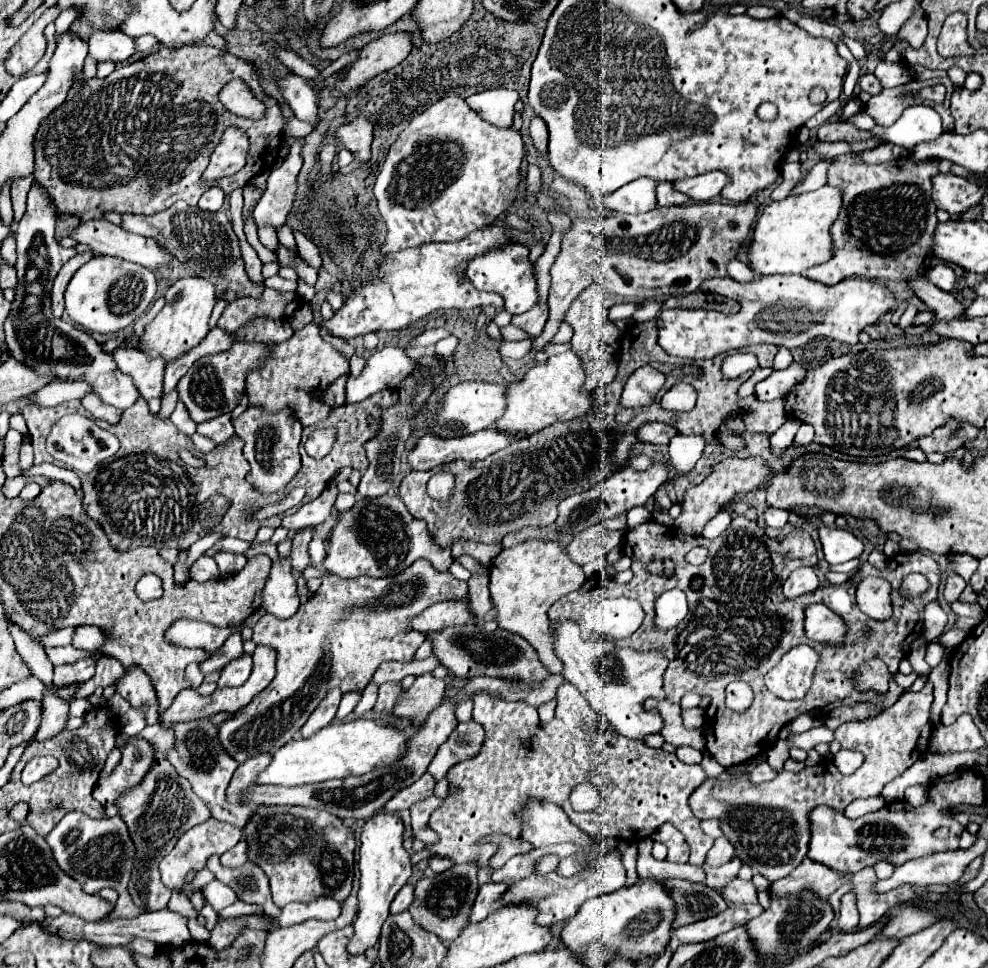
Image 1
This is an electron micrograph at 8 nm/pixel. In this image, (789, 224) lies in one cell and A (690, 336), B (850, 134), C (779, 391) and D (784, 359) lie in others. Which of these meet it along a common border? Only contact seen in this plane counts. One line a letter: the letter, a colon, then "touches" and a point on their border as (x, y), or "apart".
A: touches (779, 273)
B: apart
C: apart
D: apart

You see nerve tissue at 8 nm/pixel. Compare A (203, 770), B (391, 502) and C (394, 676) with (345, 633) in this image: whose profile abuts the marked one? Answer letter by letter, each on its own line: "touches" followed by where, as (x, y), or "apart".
A: touches (224, 746)
B: touches (394, 574)
C: touches (385, 661)

